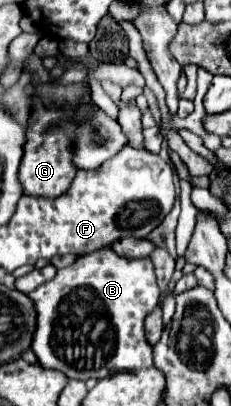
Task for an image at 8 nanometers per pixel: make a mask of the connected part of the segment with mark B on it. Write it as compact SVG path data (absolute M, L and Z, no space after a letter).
M104 247L58 269L52 281L36 287L28 297L38 311L32 349L44 367L62 371L70 379L86 381L90 377L102 379L118 371L148 369L154 365L152 347L144 331L144 319L158 305L160 297L150 257L126 259Z

